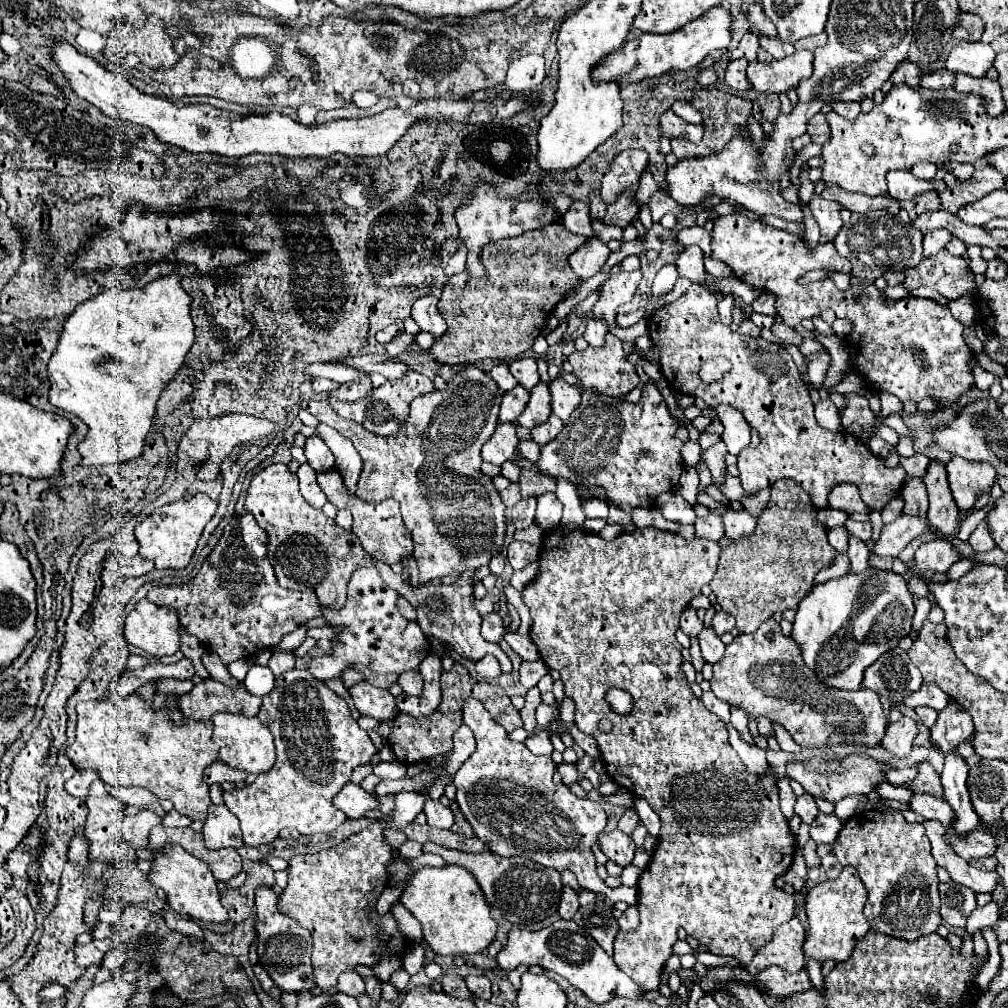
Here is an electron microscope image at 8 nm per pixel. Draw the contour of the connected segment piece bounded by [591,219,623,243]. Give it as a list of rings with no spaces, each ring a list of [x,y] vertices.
[[[595,219],[595,221],[591,223],[591,227],[593,227],[595,235],[597,235],[599,239],[603,239],[605,243],[611,241],[611,239],[621,239],[621,235],[623,235],[623,229],[621,229],[621,227],[611,227],[611,225],[603,223],[601,219]]]

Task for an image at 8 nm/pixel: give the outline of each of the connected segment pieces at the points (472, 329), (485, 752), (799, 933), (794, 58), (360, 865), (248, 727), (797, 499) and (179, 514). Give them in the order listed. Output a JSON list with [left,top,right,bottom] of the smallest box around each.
[[429,223,587,365],[453,699,639,905],[745,917,805,975],[747,51,813,93],[279,823,411,987],[213,713,275,773],[709,478,837,633],[135,493,217,569]]

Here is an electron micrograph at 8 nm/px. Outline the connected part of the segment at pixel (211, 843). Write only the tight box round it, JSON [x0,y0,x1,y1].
[203,805,241,849]

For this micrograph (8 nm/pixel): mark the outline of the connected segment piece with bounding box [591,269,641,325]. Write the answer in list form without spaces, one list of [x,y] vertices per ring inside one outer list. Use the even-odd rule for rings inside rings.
[[[637,269],[637,271],[621,271],[621,275],[611,275],[603,283],[601,297],[595,303],[591,315],[593,317],[603,317],[607,321],[607,325],[615,325],[617,307],[631,301],[631,297],[637,291],[639,281],[641,281],[641,269]]]

